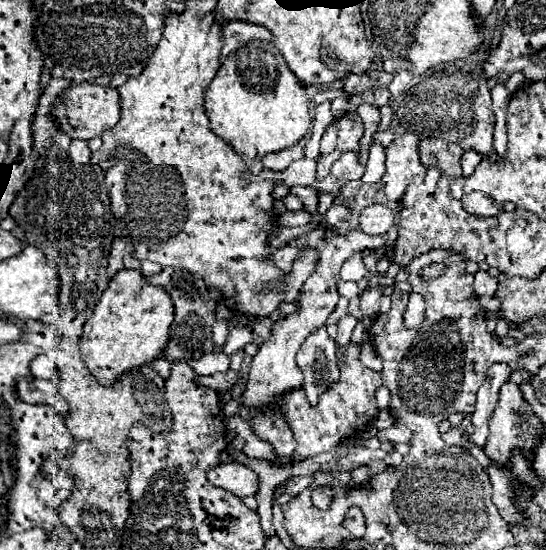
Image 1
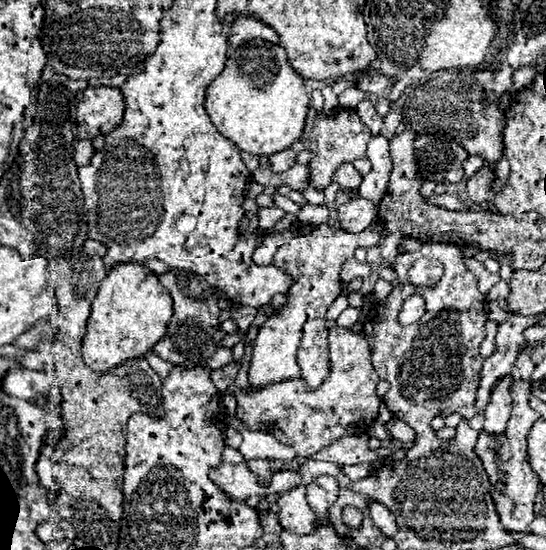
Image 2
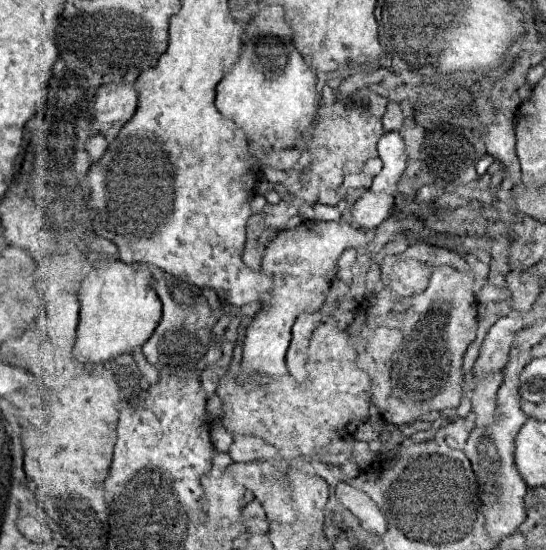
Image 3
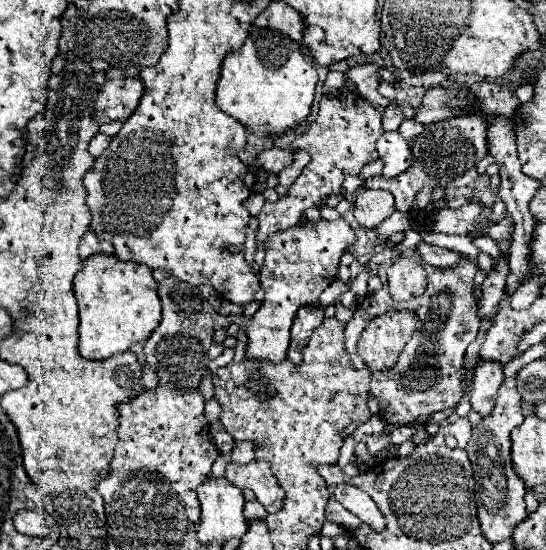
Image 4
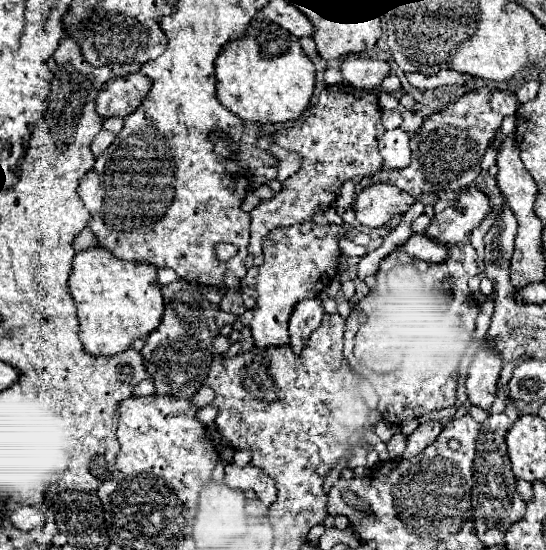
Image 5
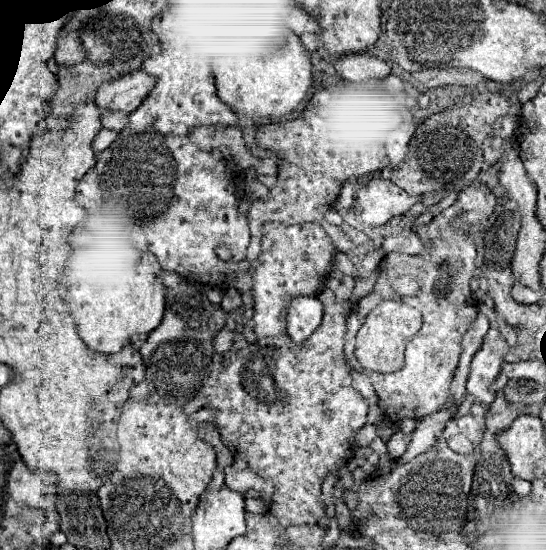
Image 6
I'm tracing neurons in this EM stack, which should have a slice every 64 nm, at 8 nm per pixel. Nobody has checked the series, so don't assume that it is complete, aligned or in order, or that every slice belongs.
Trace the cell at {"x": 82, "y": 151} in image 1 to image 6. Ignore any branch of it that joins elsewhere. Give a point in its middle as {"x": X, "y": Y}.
{"x": 106, "y": 138}

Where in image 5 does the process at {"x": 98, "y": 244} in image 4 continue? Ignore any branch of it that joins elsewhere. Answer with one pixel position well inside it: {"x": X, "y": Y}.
{"x": 86, "y": 240}

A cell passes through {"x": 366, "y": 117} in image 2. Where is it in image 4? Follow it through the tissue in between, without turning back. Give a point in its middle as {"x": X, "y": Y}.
{"x": 366, "y": 77}

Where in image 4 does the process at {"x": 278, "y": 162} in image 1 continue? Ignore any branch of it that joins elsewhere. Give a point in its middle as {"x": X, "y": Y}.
{"x": 275, "y": 160}

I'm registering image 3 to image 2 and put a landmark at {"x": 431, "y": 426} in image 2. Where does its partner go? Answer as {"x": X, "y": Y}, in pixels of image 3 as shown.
{"x": 420, "y": 428}

